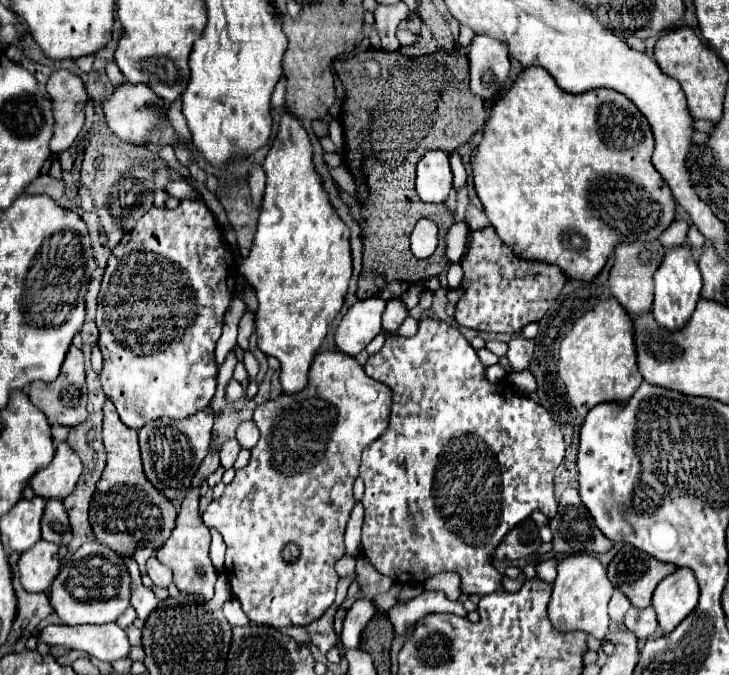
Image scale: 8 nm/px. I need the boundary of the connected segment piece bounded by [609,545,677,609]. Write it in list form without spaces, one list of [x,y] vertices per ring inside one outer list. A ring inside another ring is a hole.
[[[623,545],[609,563],[609,579],[629,597],[633,607],[645,609],[651,605],[651,595],[657,583],[675,569],[673,563],[657,561],[633,545]]]

